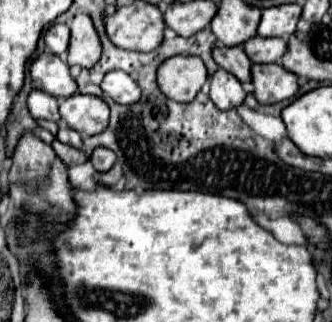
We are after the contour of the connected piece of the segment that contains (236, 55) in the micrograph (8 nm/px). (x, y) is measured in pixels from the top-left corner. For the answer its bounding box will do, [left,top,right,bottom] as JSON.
[212,46,252,82]

